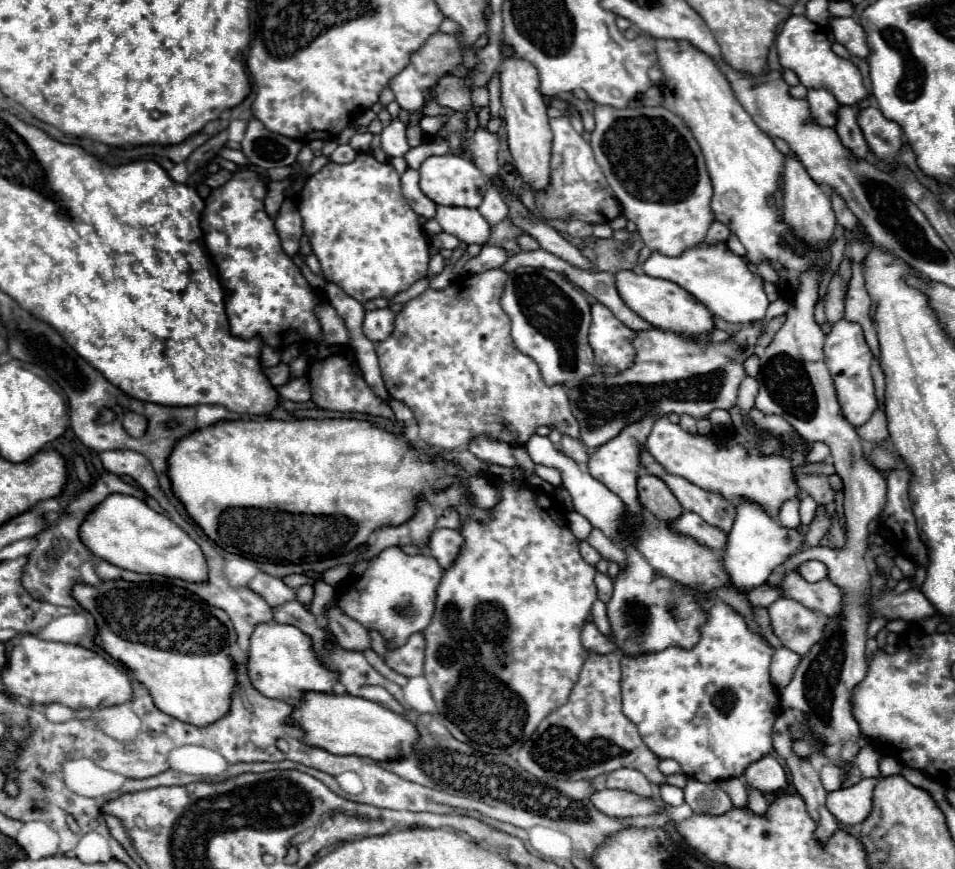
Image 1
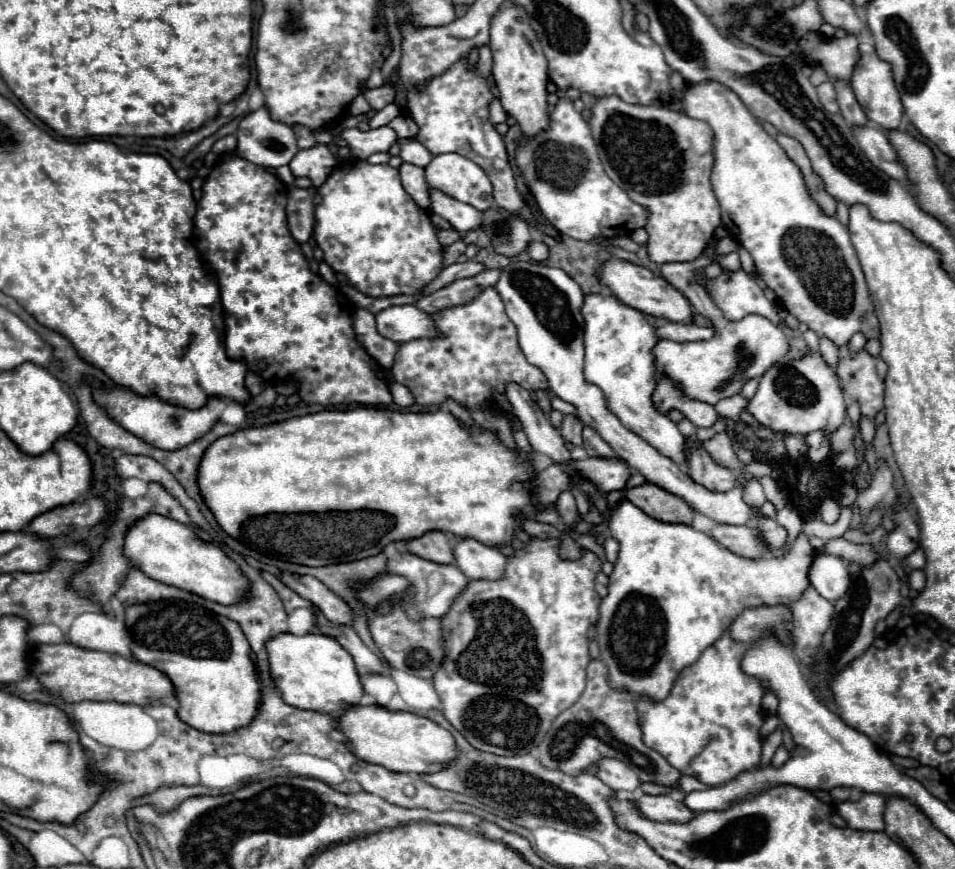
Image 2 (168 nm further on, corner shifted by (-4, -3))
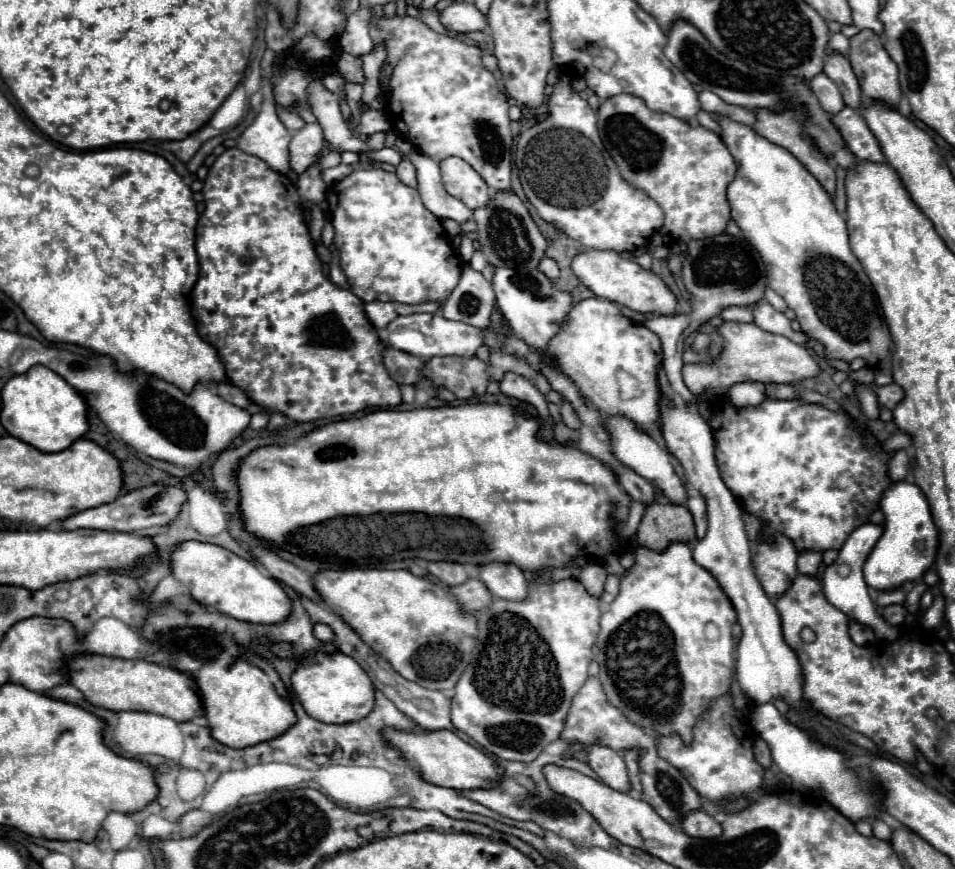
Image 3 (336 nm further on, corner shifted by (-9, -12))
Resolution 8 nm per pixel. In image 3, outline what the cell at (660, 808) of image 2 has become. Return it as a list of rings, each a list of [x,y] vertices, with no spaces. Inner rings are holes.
[[[690,811],[680,823],[680,829],[690,837],[700,839],[714,839],[722,833],[722,825],[704,811]]]

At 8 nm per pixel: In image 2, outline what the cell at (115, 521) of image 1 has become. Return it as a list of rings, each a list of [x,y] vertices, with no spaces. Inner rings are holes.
[[[147,514],[129,526],[123,540],[123,556],[145,576],[217,604],[239,602],[239,594],[243,594],[243,574],[239,574],[235,562],[231,562],[215,544],[203,542],[189,526],[161,514]]]

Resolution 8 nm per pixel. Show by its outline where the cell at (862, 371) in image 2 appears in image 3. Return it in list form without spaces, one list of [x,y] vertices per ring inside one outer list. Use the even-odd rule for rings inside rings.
[[[896,383],[878,387],[876,393],[878,393],[880,405],[882,405],[882,407],[888,407],[888,409],[894,409],[894,407],[904,399],[904,389],[902,389],[900,385],[896,385]]]

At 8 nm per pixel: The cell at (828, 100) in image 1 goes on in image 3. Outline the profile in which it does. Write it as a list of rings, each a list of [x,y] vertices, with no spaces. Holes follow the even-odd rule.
[[[818,73],[812,81],[810,81],[810,89],[816,95],[816,99],[820,99],[820,105],[824,107],[824,111],[828,113],[836,113],[844,107],[842,101],[842,93],[838,91],[836,83],[832,79],[828,79],[824,73]]]

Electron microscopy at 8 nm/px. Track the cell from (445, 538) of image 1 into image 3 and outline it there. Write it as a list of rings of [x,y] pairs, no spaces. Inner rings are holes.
[[[490,563],[488,567],[480,567],[480,579],[488,587],[488,591],[496,599],[508,599],[508,601],[522,601],[528,597],[528,579],[516,565],[506,565],[506,563]]]

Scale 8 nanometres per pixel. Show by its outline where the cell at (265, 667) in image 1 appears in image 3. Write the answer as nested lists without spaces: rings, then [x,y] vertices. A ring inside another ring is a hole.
[[[310,655],[292,675],[292,689],[310,717],[322,723],[352,723],[374,709],[374,685],[366,671],[348,655]]]

